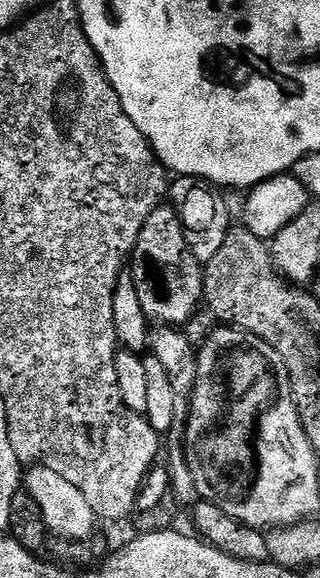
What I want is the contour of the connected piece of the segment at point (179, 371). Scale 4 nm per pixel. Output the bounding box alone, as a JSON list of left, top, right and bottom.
[150,325,198,504]

